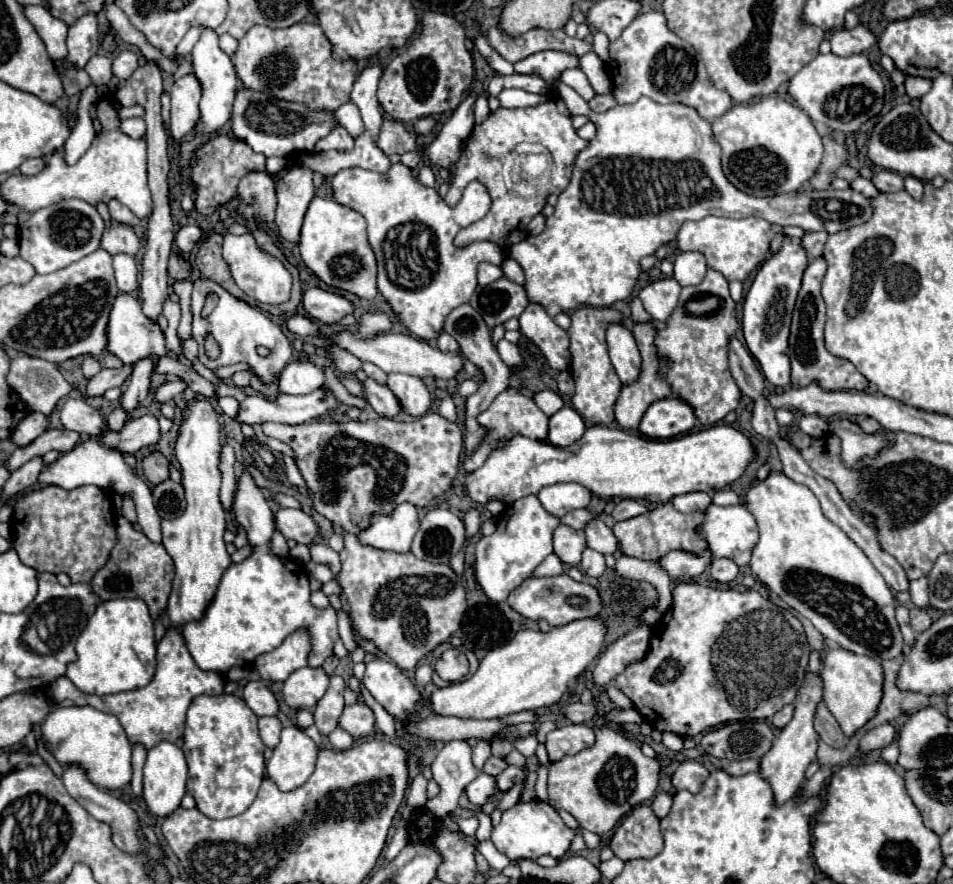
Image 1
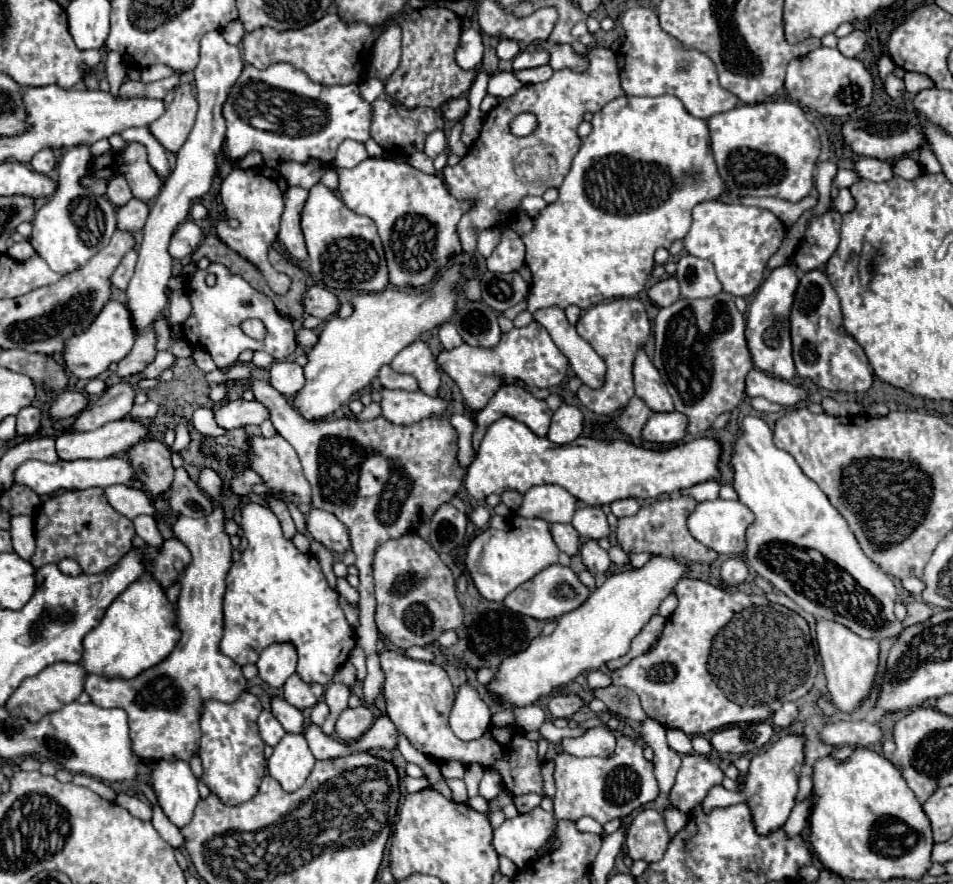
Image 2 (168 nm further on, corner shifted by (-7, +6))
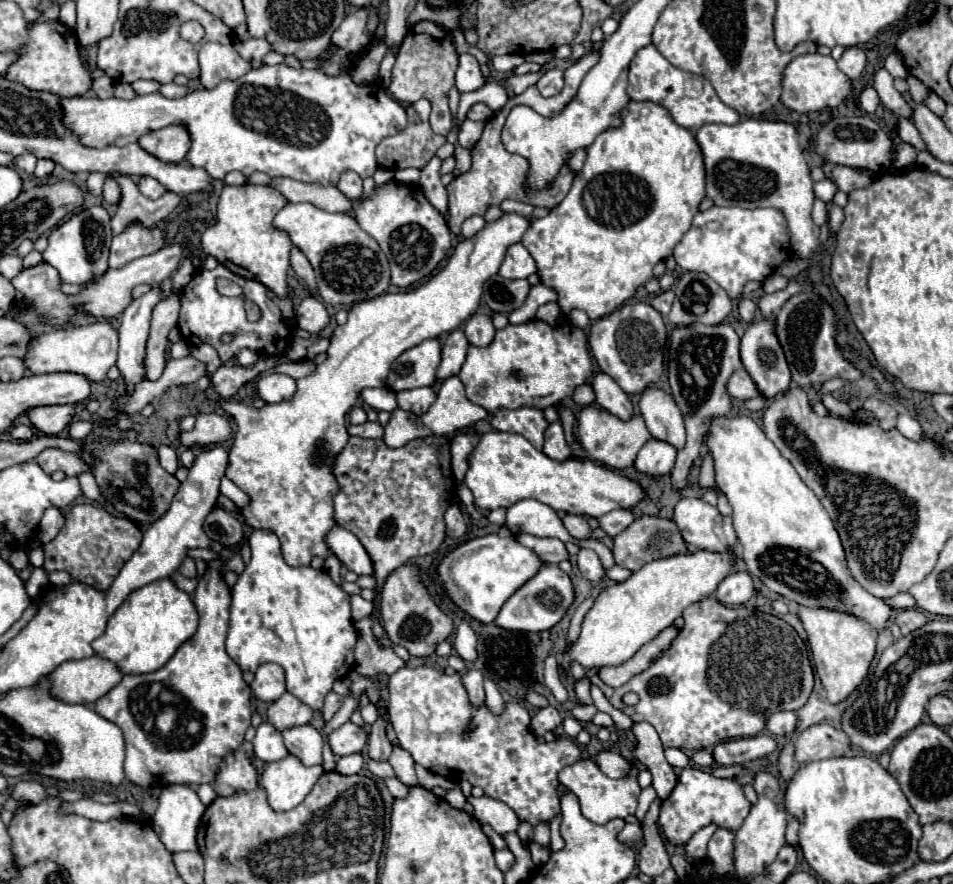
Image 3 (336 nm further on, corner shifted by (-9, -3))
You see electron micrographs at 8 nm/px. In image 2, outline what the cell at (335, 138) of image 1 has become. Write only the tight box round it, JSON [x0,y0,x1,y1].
[334,141,368,169]

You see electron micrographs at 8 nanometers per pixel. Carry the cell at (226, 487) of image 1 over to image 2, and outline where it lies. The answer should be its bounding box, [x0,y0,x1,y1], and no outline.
[192,407,226,435]

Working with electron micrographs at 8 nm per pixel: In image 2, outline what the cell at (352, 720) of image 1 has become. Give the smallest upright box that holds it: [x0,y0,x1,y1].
[336,705,374,743]

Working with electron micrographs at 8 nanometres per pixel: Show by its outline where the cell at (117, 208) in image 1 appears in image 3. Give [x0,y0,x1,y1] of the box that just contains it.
[102,176,120,204]

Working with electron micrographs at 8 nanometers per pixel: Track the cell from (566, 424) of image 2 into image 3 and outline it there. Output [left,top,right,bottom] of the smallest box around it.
[544,420,570,460]

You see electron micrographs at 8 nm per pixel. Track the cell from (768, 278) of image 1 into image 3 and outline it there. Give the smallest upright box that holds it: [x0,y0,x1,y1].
[740,318,792,400]

